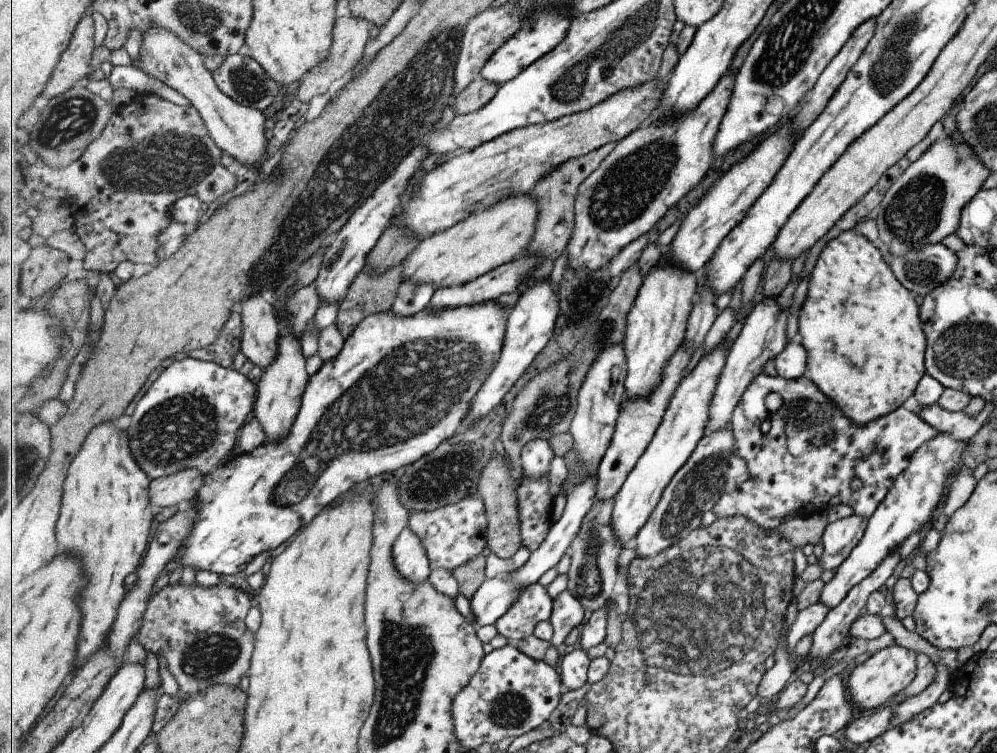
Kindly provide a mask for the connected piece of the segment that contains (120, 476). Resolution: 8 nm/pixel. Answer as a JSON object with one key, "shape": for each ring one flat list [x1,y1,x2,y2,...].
{"shape":[[112,421,97,425,89,433,88,440,84,442,82,449,73,459,69,478,64,484,56,537,61,542,61,554,77,554,83,558,91,580,89,586,85,588,85,598,81,602,81,610,85,610,85,630,81,632,81,662,77,666,77,671,87,658,106,645,121,603,128,593,125,578,139,570,139,564,150,545,149,534,151,534,151,524,156,512,152,505,152,478,140,464,137,464,137,459,131,452,129,440,127,430,119,430]]}

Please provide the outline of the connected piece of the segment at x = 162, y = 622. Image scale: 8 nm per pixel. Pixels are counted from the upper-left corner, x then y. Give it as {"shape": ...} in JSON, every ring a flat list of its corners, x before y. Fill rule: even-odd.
{"shape":[[179,582,167,584,151,597,143,626,137,637,146,651,153,651,165,658,166,668,178,683,183,698,197,694,208,686,218,684,239,686,241,678,251,668,251,654,257,642,256,634,246,625,251,606,253,604,249,596,237,588,218,584,214,587,203,587,196,582,191,585]]}

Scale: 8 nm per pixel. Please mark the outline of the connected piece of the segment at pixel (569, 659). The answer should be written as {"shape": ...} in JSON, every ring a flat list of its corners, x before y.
{"shape":[[575,647,562,657,561,678,569,690,580,689,588,681,592,658,582,647]]}

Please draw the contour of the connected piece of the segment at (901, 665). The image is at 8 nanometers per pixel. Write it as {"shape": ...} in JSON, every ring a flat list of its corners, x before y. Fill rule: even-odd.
{"shape":[[893,645,876,651,859,665,851,665,844,674,844,683,847,698,855,712,867,713,877,710,887,698,895,696,904,686,907,686,916,671,915,653,905,647]]}

